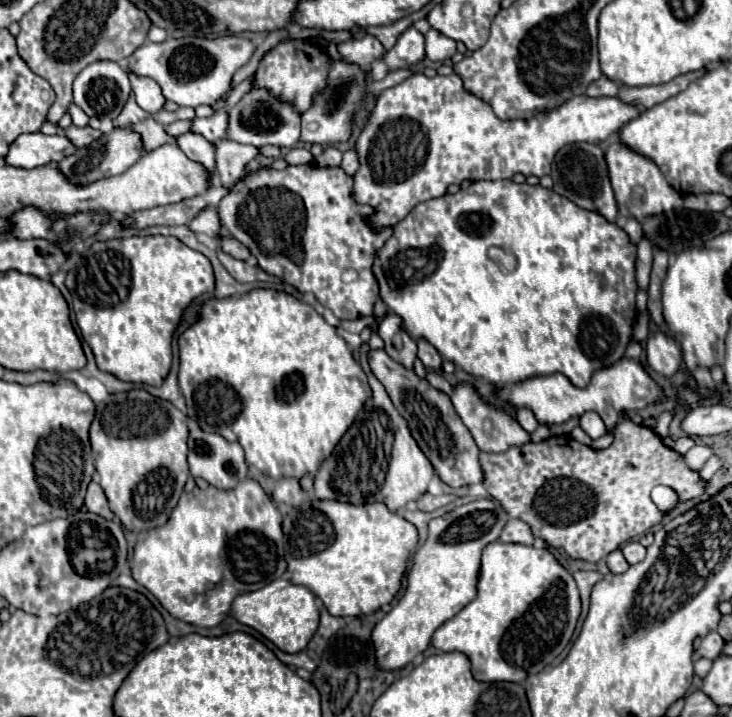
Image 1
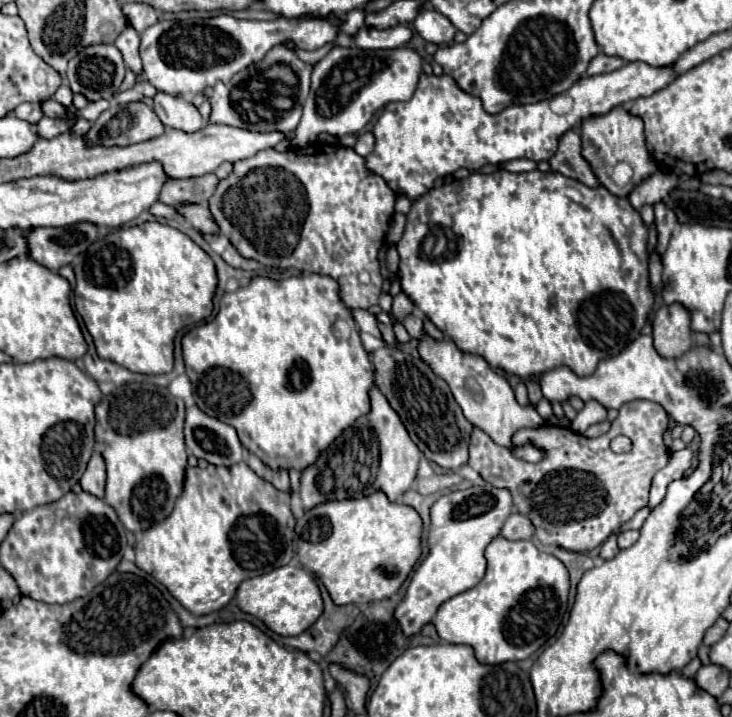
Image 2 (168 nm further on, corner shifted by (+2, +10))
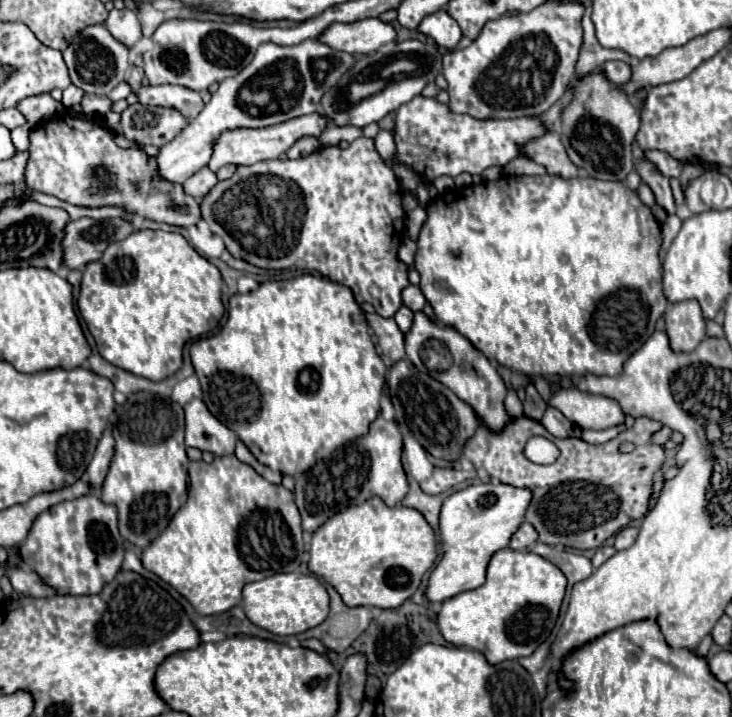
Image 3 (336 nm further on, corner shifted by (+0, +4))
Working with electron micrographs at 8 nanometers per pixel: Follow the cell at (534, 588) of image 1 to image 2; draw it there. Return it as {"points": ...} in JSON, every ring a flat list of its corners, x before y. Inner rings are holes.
{"points":[[497,535,485,549,487,573,481,583,445,601,433,625,447,643,465,643,475,649,483,665,521,661,539,651,559,629,567,611,569,573,555,555,547,555,533,541,509,541]]}

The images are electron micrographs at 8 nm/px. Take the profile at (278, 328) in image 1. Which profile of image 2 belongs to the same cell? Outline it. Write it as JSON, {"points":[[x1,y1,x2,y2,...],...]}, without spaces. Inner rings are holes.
{"points":[[307,275,307,277,289,277,289,279,267,279,267,277,253,277,249,285,233,291,233,293,225,293,221,297,221,305,219,305,219,313,215,315,215,319,211,323,199,325,195,329,191,329,183,335,181,339,181,349,183,349,183,361,185,361,185,373,193,385,193,397,195,397,195,405,211,415,217,417,219,421,225,421,227,425,237,429,239,441,243,443,243,447,257,455,265,465,269,465,271,469,297,469,303,471,309,465,313,465,313,461,319,457,319,453,323,453,337,435,341,435,349,425,353,425,353,421,359,415,369,413,369,387,373,385,373,365,369,359,369,353,363,349,361,339,359,339,359,329,353,323,351,311,347,311,347,307,341,303,339,299,339,289,337,283,331,277,321,277,321,275],[335,321,349,321,351,327,351,335,349,339,337,339,333,335,333,325]]}

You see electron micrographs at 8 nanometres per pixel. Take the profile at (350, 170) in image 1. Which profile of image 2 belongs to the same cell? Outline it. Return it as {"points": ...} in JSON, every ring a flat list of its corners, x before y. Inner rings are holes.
{"points":[[361,133,361,135,357,137,357,143,353,145,353,151,355,151,357,155,361,155,361,157,369,155,369,153,373,151,373,133]]}

